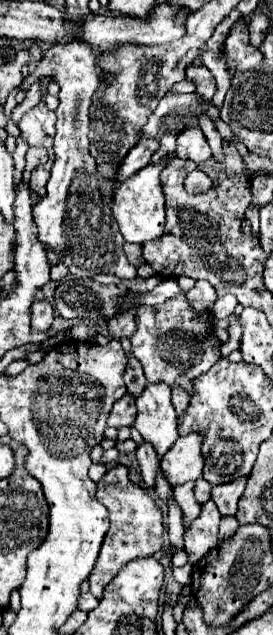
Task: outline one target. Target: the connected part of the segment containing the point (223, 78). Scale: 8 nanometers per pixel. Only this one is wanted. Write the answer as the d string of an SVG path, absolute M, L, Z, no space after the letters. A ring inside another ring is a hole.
M205 50L205 52L201 54L201 62L211 70L211 74L213 74L215 80L217 80L217 92L215 92L212 98L212 103L220 110L223 106L225 94L227 94L227 90L229 90L229 84L231 84L227 60L225 60L223 52L215 54L215 52L211 52L211 50Z

